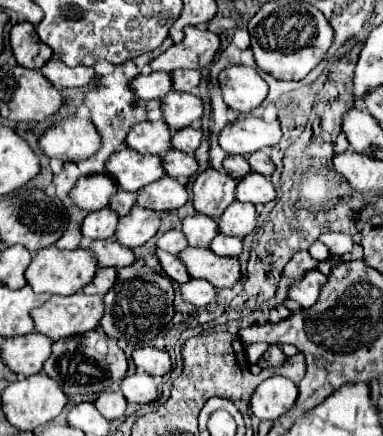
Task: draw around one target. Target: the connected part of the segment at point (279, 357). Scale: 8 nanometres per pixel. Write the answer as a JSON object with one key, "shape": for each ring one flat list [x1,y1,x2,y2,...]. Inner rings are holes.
{"shape":[[271,345,271,347,267,349,267,353,263,355,263,359,259,361,259,367,261,367,261,369,269,369,269,367,281,367,285,361,287,361,287,357,285,357,285,353,281,351,281,347]]}

